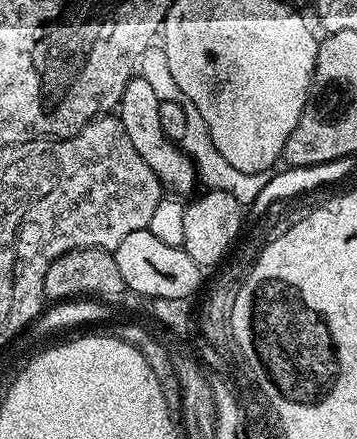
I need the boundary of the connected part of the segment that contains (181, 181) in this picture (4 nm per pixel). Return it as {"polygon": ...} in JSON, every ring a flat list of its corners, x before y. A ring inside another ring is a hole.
{"polygon":[[141,75,131,77,128,87,124,87,124,95,118,104,116,115,120,119,124,131,128,131,128,139,132,139,132,147,136,147,136,151,140,151,140,159,144,159,144,163,148,163,148,167,152,167,152,171,158,176,163,186,169,192,171,189,174,192,171,194,174,195,190,192,193,194,194,185,196,186,194,162,181,147,163,135,160,127,160,98]]}

